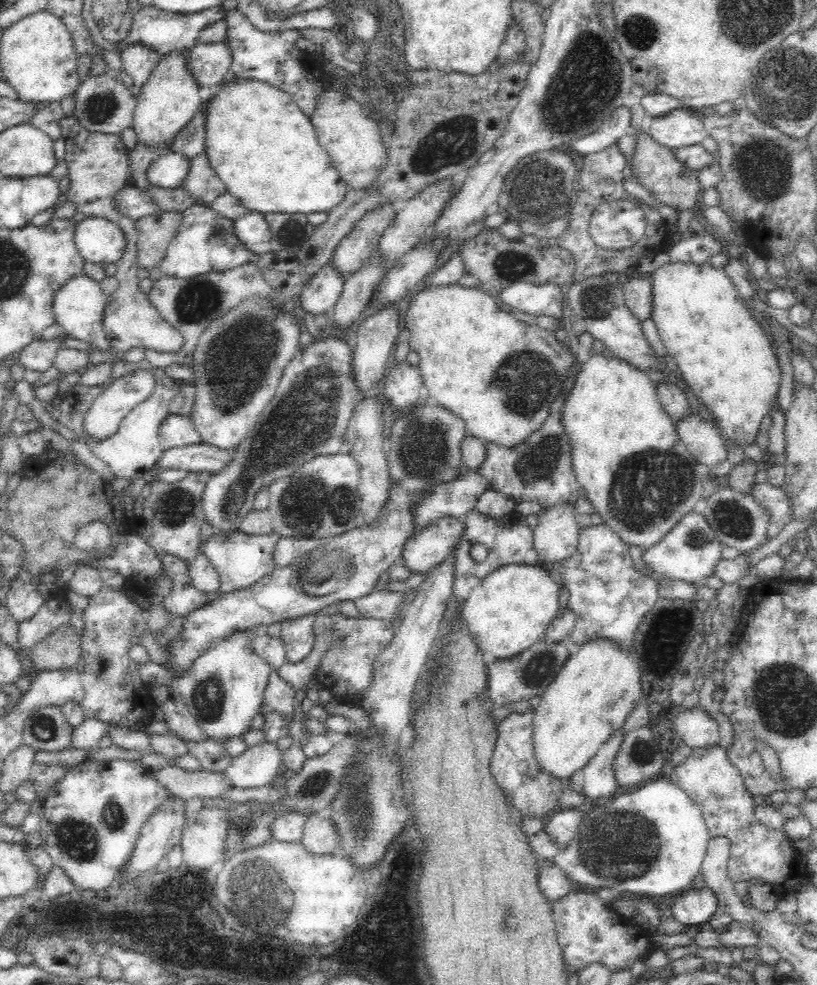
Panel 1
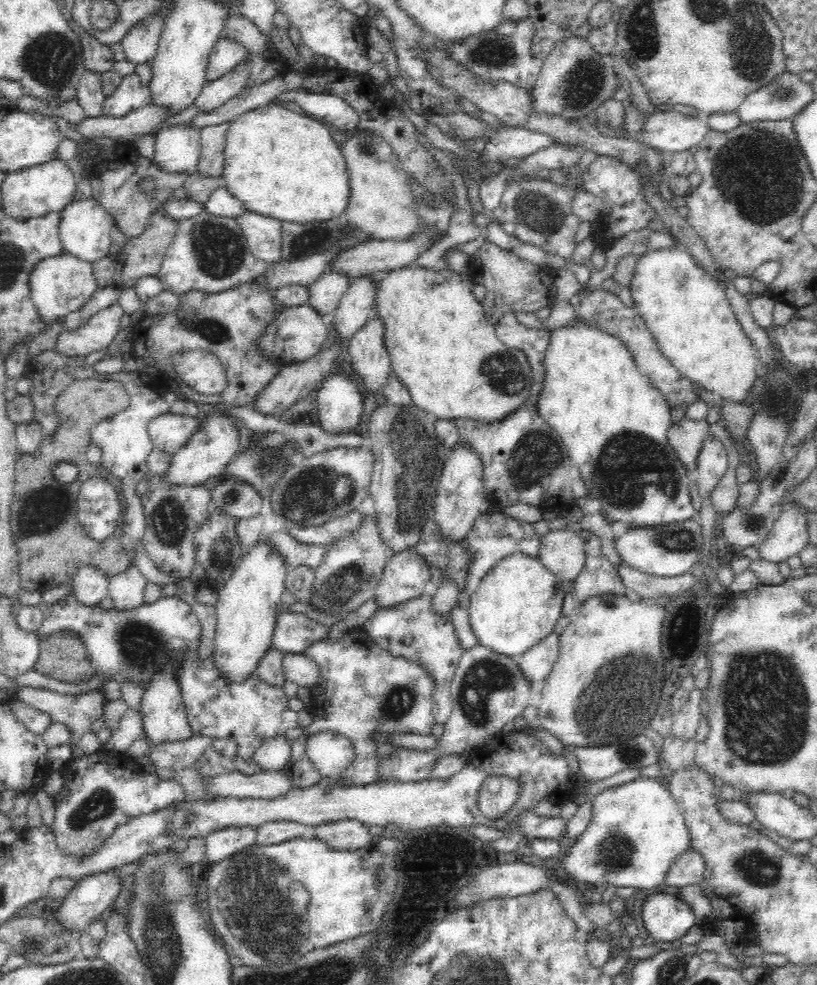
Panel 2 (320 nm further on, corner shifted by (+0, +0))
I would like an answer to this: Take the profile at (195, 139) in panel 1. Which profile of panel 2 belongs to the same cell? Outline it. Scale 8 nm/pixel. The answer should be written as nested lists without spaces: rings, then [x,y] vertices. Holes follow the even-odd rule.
[[[245,61],[238,64],[232,72],[228,72],[213,81],[207,81],[202,88],[194,106],[198,112],[212,112],[226,104],[228,100],[242,92],[244,83],[247,79],[247,66]]]

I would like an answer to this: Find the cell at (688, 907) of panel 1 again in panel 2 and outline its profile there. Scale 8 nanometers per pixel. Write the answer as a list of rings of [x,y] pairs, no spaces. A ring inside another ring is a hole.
[[[652,893],[641,906],[641,920],[651,938],[675,942],[696,925],[697,916],[688,900],[674,894]]]

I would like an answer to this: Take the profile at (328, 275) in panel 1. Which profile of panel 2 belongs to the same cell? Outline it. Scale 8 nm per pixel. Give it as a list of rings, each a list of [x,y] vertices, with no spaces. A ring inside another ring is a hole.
[[[310,303],[281,307],[274,322],[266,330],[266,334],[260,338],[259,344],[269,358],[277,358],[282,364],[302,362],[310,356],[316,356],[322,350],[326,338],[328,338],[328,322],[329,318],[312,307]]]

